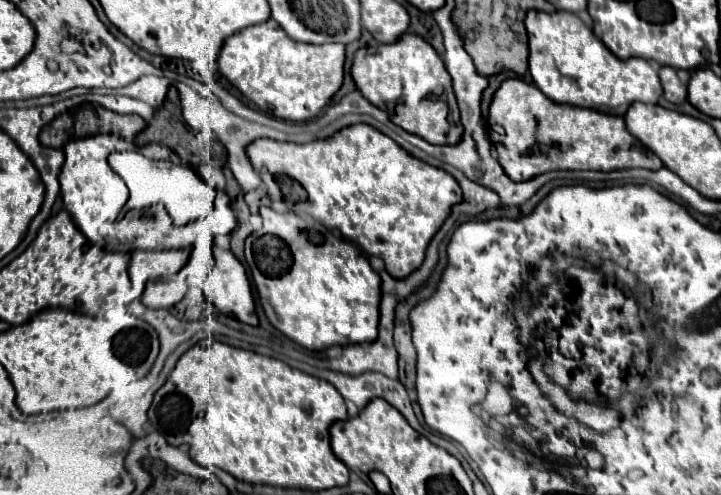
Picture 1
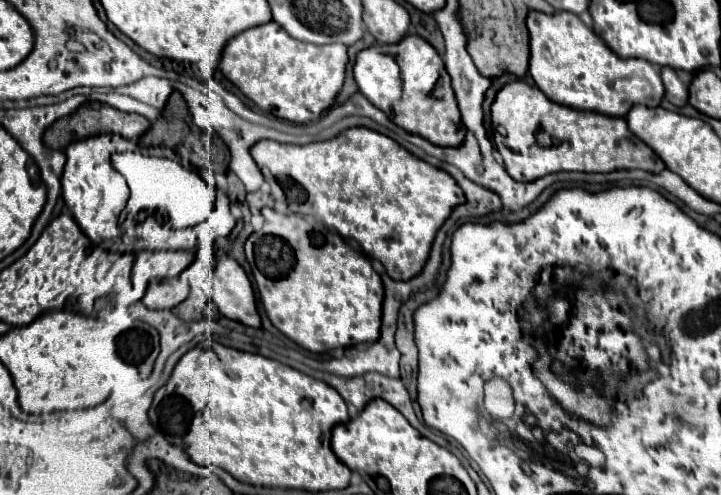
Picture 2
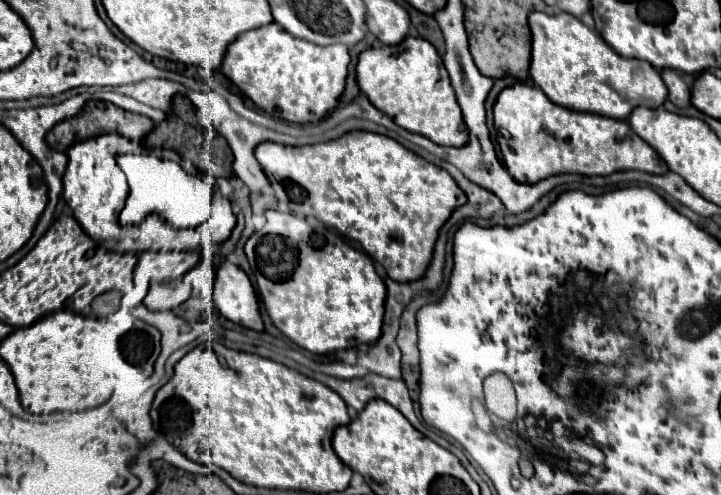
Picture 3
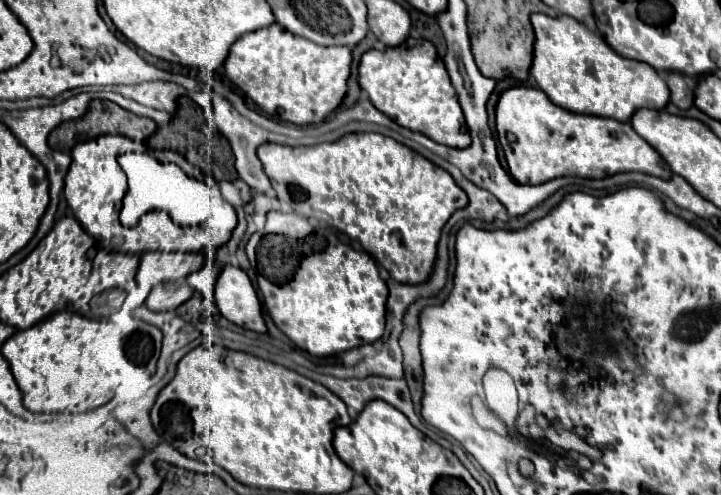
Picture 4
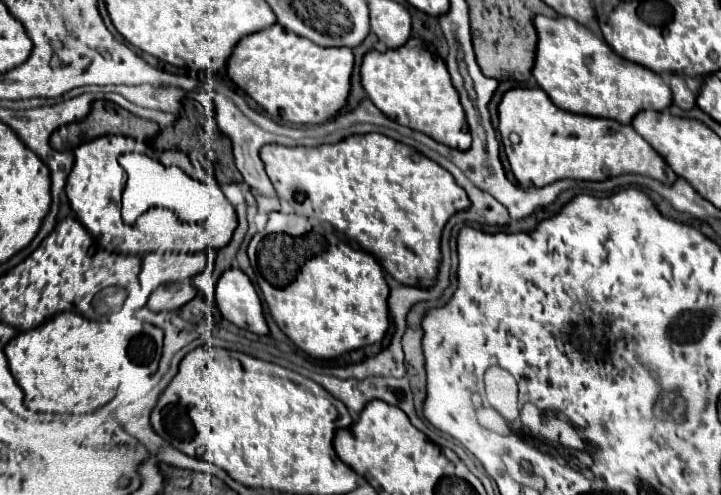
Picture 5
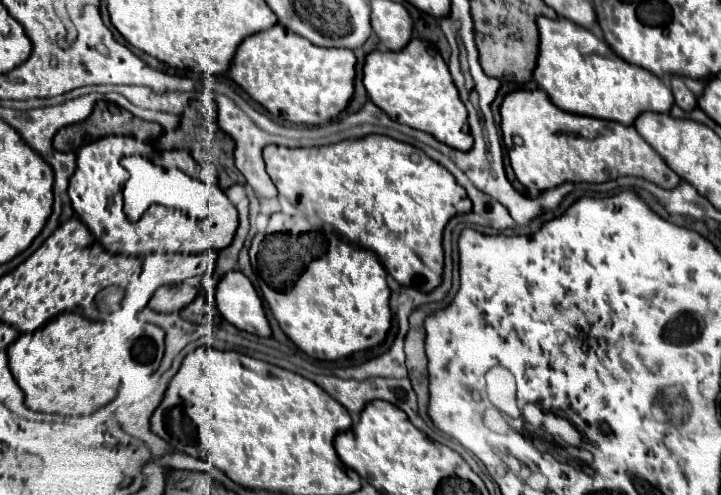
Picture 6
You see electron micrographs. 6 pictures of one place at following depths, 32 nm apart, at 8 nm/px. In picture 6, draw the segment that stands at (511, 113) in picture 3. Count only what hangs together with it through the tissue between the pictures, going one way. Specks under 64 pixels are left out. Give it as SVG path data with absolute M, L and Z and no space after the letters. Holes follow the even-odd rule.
M516 90L500 106L502 140L510 166L528 190L558 188L564 182L608 182L618 176L636 176L650 180L660 188L676 188L680 176L642 140L634 126L622 126L610 120L578 116L552 104L544 90Z

